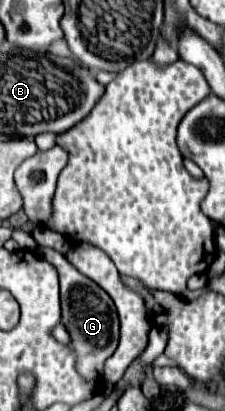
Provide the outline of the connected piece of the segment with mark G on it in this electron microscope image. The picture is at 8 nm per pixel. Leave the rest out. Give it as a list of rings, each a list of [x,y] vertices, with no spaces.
[[[42,249],[42,257],[52,263],[60,275],[60,297],[62,297],[62,323],[68,327],[72,335],[72,349],[78,355],[78,371],[86,379],[100,377],[102,379],[102,365],[104,361],[116,351],[118,347],[118,313],[112,303],[112,297],[92,279],[82,275],[66,261],[66,257],[54,249]]]

